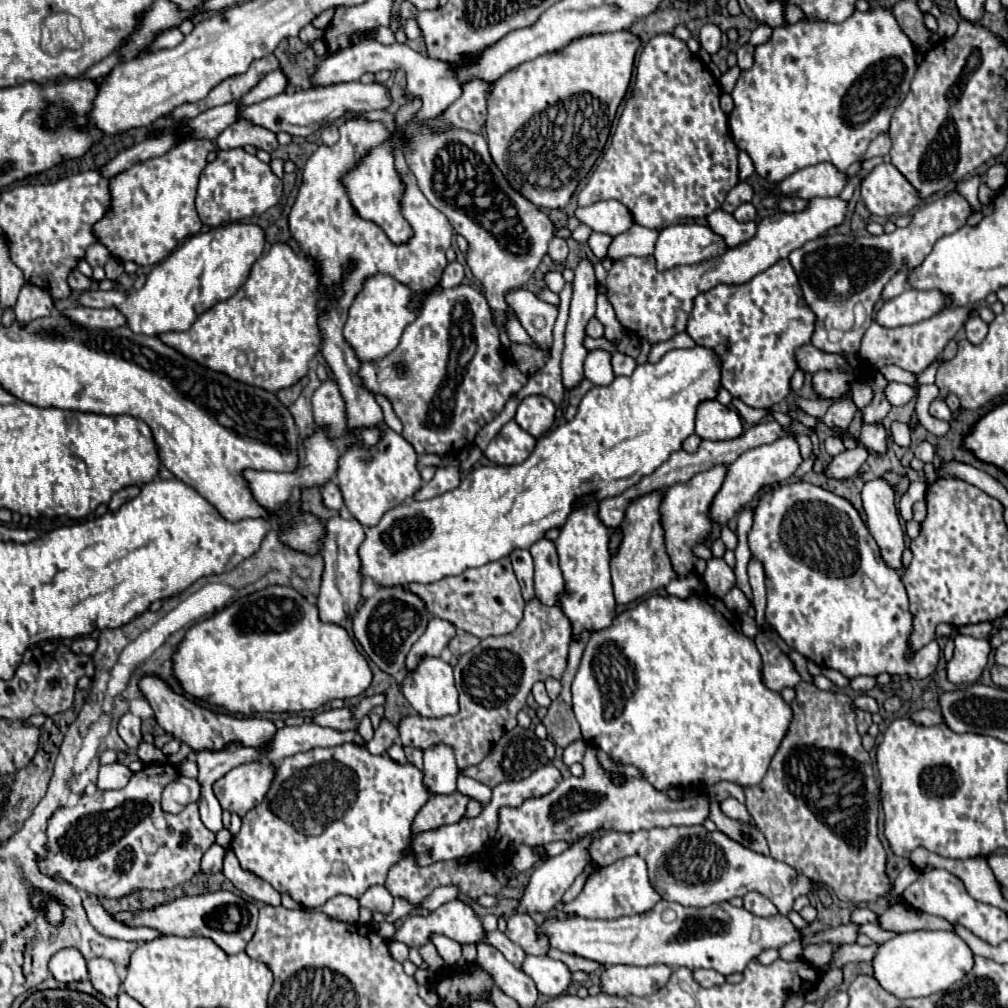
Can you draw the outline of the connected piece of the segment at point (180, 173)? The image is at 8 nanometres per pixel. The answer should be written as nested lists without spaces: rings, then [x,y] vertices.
[[[187,139],[169,149],[161,157],[153,157],[147,161],[139,161],[133,167],[117,173],[109,181],[109,193],[111,193],[111,203],[105,215],[93,225],[93,235],[97,241],[109,249],[113,257],[119,261],[133,261],[137,265],[149,267],[157,265],[163,261],[181,239],[195,235],[201,231],[203,223],[199,221],[199,215],[195,213],[195,193],[197,193],[197,181],[201,171],[207,165],[207,155],[215,149],[213,141],[209,139]]]

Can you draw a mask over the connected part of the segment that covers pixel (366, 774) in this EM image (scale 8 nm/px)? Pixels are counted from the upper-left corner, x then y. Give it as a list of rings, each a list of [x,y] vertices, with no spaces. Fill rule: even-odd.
[[[357,743],[315,747],[279,763],[271,789],[255,809],[245,813],[231,849],[241,869],[251,871],[305,907],[319,907],[335,895],[361,897],[369,887],[383,885],[389,869],[407,855],[411,823],[429,797],[423,789],[423,773],[411,763],[397,763],[387,753],[371,755],[365,745]]]

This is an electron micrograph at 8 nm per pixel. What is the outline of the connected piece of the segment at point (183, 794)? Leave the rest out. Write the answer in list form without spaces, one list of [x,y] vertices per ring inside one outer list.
[[[177,777],[163,791],[163,809],[169,813],[179,813],[187,803],[195,803],[201,797],[201,785],[197,779]]]

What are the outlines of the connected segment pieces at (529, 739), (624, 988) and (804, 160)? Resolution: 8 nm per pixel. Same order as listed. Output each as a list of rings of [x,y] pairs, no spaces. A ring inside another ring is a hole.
[[[515,727],[513,731],[507,731],[501,741],[495,745],[495,749],[479,763],[473,765],[471,769],[461,771],[467,777],[473,777],[477,781],[481,781],[487,787],[495,787],[501,781],[519,781],[523,779],[525,773],[535,771],[541,765],[551,763],[551,759],[555,757],[555,745],[549,739],[539,739],[533,729],[523,729],[523,727]]]
[[[611,965],[601,973],[601,991],[607,995],[629,997],[629,995],[651,995],[667,983],[671,969],[667,965],[651,967],[629,967],[629,965]]]
[[[871,7],[867,11],[855,11],[851,17],[847,17],[843,23],[829,23],[829,21],[809,21],[809,19],[803,19],[795,25],[785,25],[785,27],[777,27],[771,35],[771,39],[763,45],[757,45],[755,47],[755,63],[749,71],[743,71],[741,77],[737,79],[737,85],[731,93],[733,101],[735,101],[735,107],[729,115],[729,129],[731,129],[731,135],[733,135],[733,141],[735,145],[745,151],[753,165],[755,165],[755,171],[757,175],[761,175],[765,181],[769,183],[779,183],[783,181],[785,177],[789,177],[791,173],[803,169],[803,167],[809,167],[809,165],[817,165],[821,161],[831,161],[839,171],[847,171],[849,165],[853,165],[855,161],[859,161],[869,143],[881,135],[881,133],[887,133],[889,129],[889,121],[891,121],[891,115],[895,113],[895,109],[901,105],[903,97],[909,93],[909,85],[915,77],[915,71],[917,71],[917,53],[915,53],[915,45],[913,41],[901,31],[895,15],[891,9],[885,9],[885,7]]]

